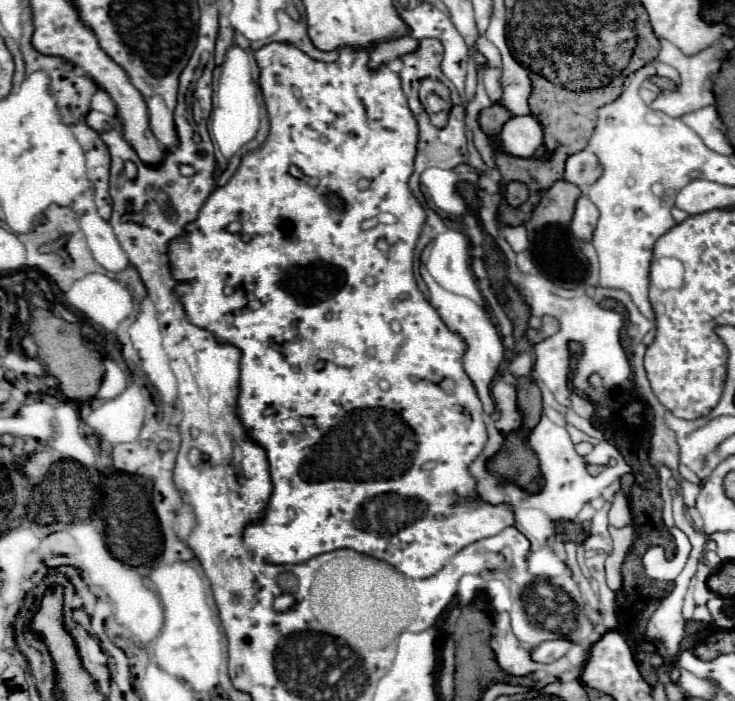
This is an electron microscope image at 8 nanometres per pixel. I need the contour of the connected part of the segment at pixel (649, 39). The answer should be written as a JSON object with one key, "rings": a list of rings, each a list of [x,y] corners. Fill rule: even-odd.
{"rings":[[[640,24],[638,26],[638,44],[636,44],[636,50],[632,54],[632,60],[630,60],[628,68],[626,68],[626,74],[642,68],[648,62],[652,62],[656,58],[658,50],[660,50],[660,44],[658,44],[656,34],[648,28],[648,24],[646,26]]]}

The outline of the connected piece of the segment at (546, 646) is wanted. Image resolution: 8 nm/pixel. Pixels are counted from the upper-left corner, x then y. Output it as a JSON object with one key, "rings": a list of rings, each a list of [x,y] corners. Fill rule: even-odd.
{"rings":[[[558,638],[558,640],[552,640],[552,642],[542,642],[540,646],[536,646],[532,650],[532,658],[536,662],[554,662],[554,660],[562,658],[572,646],[574,646],[574,642],[568,640],[568,638]]]}

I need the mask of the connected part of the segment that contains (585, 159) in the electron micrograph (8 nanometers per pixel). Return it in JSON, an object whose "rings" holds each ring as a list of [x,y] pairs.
{"rings":[[[582,150],[572,154],[566,160],[566,174],[564,180],[584,186],[584,184],[594,184],[602,176],[602,164],[590,150]]]}

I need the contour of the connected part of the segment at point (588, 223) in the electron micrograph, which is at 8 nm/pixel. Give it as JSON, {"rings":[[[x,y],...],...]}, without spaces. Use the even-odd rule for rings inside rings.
{"rings":[[[580,196],[580,200],[576,202],[572,226],[570,226],[572,234],[580,242],[590,242],[590,234],[594,234],[596,222],[598,222],[598,208],[586,196]]]}

